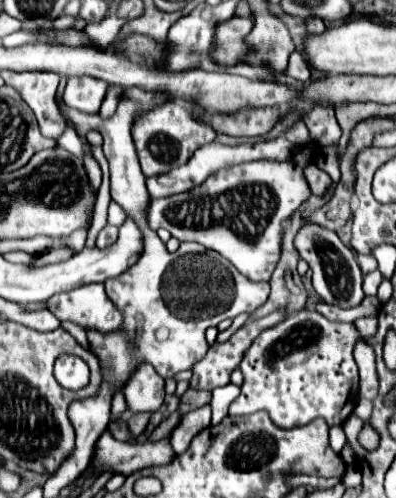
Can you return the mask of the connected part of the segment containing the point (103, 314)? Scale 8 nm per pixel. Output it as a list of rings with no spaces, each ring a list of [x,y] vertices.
[[[91,283],[91,285],[83,285],[77,287],[69,293],[61,293],[61,295],[53,295],[47,303],[47,309],[59,319],[59,321],[71,321],[81,325],[85,331],[95,329],[99,333],[111,333],[117,331],[123,325],[123,315],[119,309],[115,309],[113,301],[105,295],[103,283]]]

